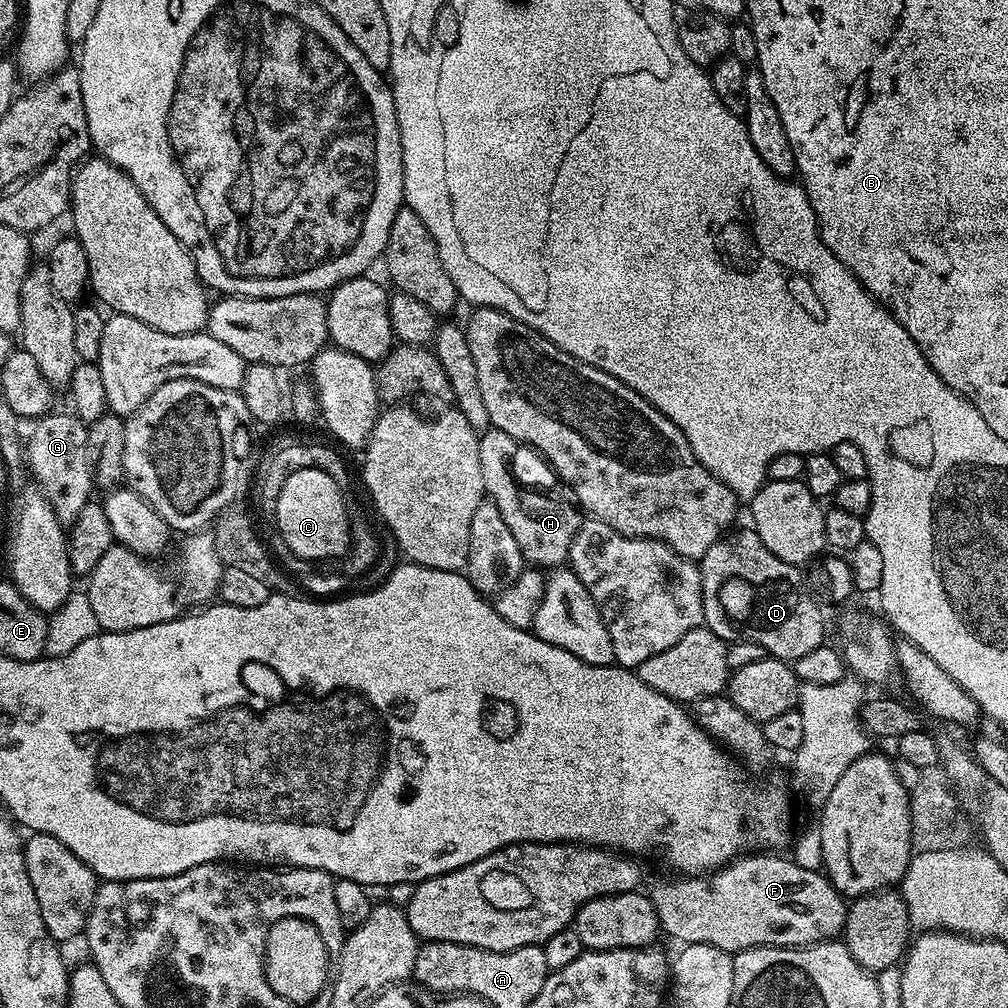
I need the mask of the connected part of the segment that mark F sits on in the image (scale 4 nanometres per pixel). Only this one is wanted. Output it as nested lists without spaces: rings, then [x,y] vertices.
[[[745,854],[730,864],[725,864],[716,871],[699,876],[690,876],[687,874],[677,875],[676,880],[664,880],[661,884],[656,884],[650,891],[650,899],[652,908],[656,911],[656,917],[660,923],[661,933],[666,937],[673,936],[674,939],[680,940],[681,945],[686,944],[705,944],[706,946],[718,946],[718,950],[723,952],[745,952],[748,948],[804,948],[807,944],[816,944],[820,940],[834,940],[843,933],[844,923],[846,922],[846,914],[848,913],[848,904],[845,897],[840,895],[840,891],[828,881],[823,871],[815,872],[814,870],[802,870],[802,866],[798,866],[796,861],[791,858],[776,856],[780,854]]]

